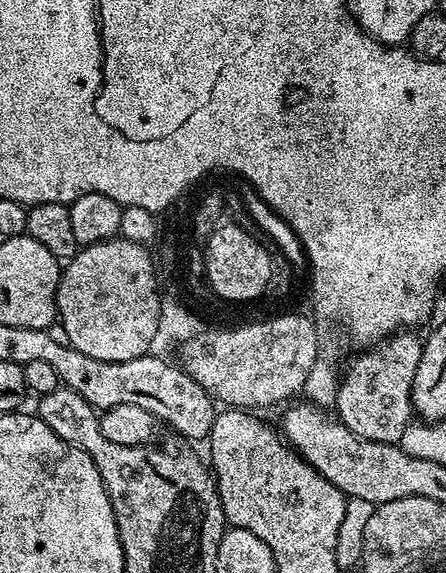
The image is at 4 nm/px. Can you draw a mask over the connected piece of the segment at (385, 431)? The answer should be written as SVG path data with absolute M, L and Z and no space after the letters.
M399 332L380 341L371 348L361 351L348 364L345 372L341 373L337 390L334 410L338 413L340 423L348 430L366 438L367 441L386 442L387 444L399 443L399 440L408 425L412 422L412 388L414 373L421 361L423 341L415 337L412 332Z

